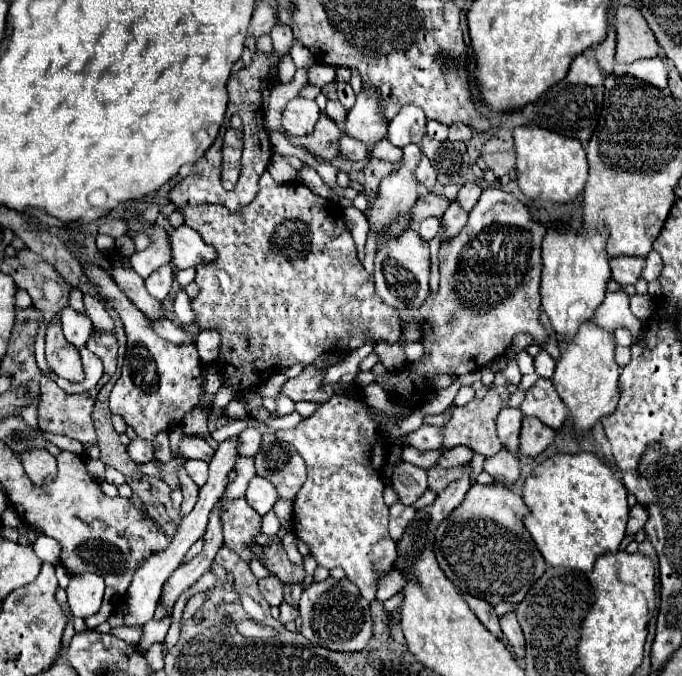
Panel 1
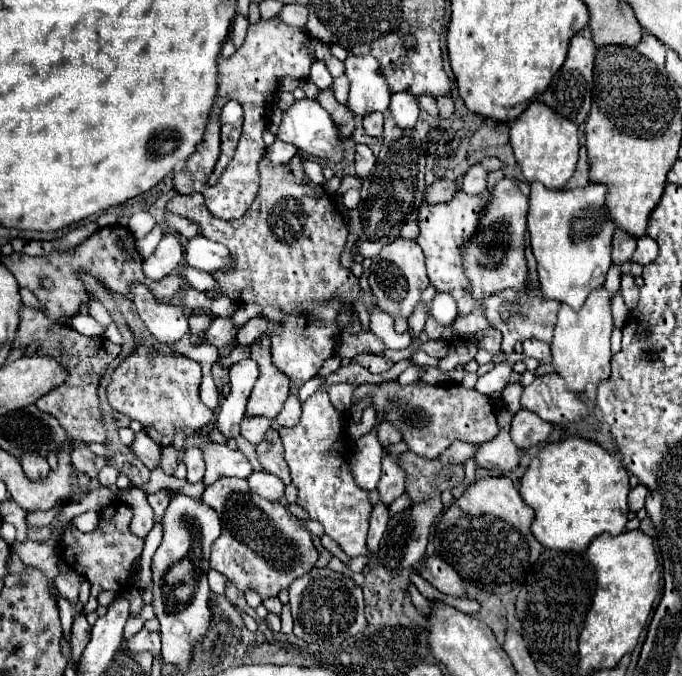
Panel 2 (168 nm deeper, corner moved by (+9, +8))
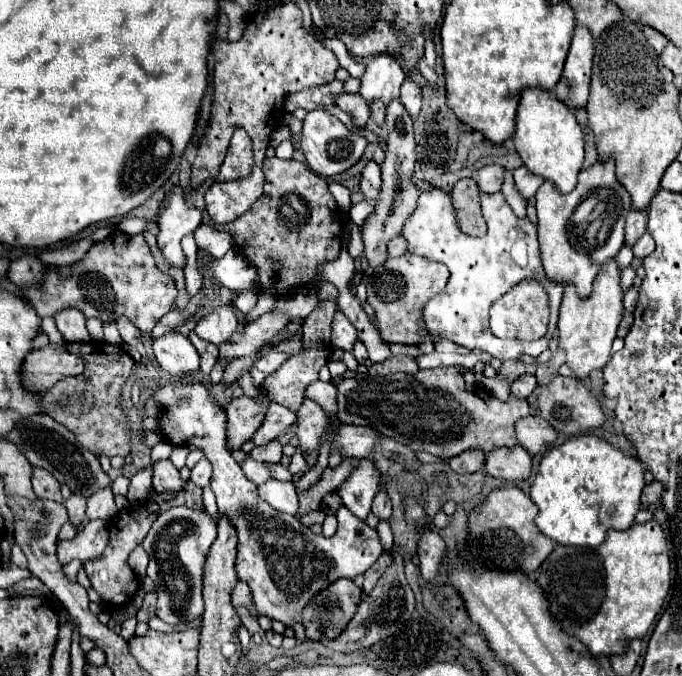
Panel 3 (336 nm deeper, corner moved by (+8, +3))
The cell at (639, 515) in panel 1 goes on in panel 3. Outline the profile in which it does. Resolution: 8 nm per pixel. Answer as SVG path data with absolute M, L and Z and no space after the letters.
M653 481L649 485L645 485L643 493L641 493L641 505L659 505L659 497L661 497L663 485L659 481Z

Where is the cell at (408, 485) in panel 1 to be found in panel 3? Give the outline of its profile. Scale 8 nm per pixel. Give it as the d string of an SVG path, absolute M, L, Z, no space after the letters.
M379 489L375 499L373 499L373 509L371 509L379 519L389 519L391 517L391 499L385 489Z

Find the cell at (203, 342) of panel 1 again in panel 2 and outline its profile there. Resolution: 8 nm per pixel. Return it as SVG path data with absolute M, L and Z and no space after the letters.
M214 318L210 328L204 334L204 340L208 344L214 344L216 348L224 348L230 344L230 350L232 350L238 344L236 334L238 334L238 330L234 328L230 318Z

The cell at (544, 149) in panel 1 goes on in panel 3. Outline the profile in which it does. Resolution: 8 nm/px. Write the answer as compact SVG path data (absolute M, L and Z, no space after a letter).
M523 91L517 109L517 131L513 135L513 143L519 157L523 159L523 165L533 175L551 181L561 193L573 191L577 173L583 165L583 133L579 123L575 121L575 115L563 103L559 103L559 99L551 97L549 91Z

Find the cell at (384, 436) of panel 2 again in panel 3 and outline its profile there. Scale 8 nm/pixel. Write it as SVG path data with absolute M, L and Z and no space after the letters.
M341 425L333 449L339 449L343 457L369 457L375 443L379 441L379 433L371 427L359 427L359 425Z

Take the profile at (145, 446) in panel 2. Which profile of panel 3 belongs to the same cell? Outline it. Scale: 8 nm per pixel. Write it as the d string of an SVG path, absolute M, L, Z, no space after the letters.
M169 459L153 463L153 487L157 493L183 489L183 481L179 477L179 471L175 469L175 465Z

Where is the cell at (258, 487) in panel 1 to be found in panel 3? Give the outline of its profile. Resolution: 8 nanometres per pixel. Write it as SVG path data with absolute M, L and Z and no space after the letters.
M269 479L263 485L259 485L259 497L265 499L271 507L275 507L277 511L283 513L297 513L297 493L295 493L295 485L291 481L283 483L277 479Z

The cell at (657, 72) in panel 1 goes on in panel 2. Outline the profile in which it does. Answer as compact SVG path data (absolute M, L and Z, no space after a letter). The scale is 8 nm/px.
M650 32L642 34L642 40L636 44L636 50L640 54L644 54L648 60L652 60L654 64L658 64L658 68L664 66L666 60L666 46L662 42L658 42L658 38Z

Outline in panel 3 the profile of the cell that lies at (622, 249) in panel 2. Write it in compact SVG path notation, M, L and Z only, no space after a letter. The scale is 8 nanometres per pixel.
M631 209L627 215L627 223L625 223L625 243L633 247L645 231L647 231L647 211Z

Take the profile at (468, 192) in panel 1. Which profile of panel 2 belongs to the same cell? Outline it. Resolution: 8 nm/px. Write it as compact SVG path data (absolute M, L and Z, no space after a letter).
M474 164L464 174L462 192L466 192L466 194L482 194L482 192L486 192L486 180L488 180L488 170L484 170L480 164Z

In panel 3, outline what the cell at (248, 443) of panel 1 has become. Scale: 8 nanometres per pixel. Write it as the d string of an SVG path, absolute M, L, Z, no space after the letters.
M271 403L269 411L265 415L265 421L261 423L261 427L253 433L251 441L253 445L265 445L271 439L277 439L281 431L285 431L287 427L291 427L295 423L295 413L285 409L279 403Z

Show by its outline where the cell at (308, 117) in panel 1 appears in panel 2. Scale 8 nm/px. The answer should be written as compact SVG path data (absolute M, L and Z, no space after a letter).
M298 100L294 106L290 106L280 122L280 128L276 132L276 138L288 144L294 144L298 150L312 158L320 160L330 160L330 162L342 162L344 160L344 148L342 148L342 138L338 138L338 128L330 114L316 102L316 100Z

